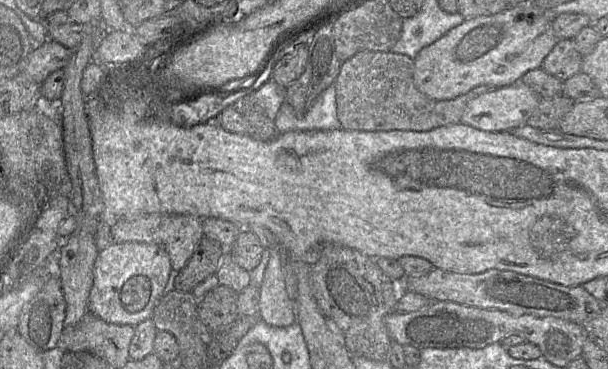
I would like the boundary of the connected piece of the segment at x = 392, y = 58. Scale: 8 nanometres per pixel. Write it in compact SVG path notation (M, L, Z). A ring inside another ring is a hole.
M361 51L342 62L335 80L337 118L342 129L429 131L458 124L468 102L493 89L480 85L454 99L437 101L417 89L413 72L414 59L391 51Z

